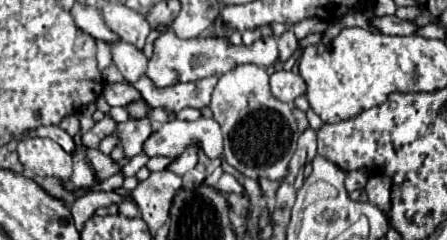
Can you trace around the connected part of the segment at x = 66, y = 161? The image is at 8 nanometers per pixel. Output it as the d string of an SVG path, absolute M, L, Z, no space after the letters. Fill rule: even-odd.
M23 138L17 146L21 164L37 176L57 176L63 180L71 178L73 158L51 138Z

